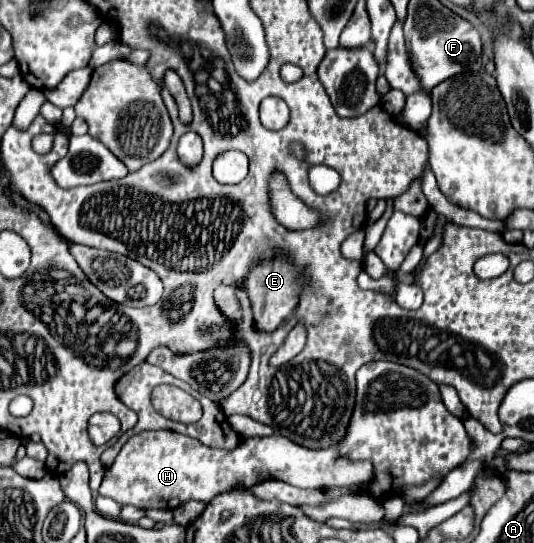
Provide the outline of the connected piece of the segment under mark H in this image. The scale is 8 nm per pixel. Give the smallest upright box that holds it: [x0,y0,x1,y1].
[99,430,373,510]

